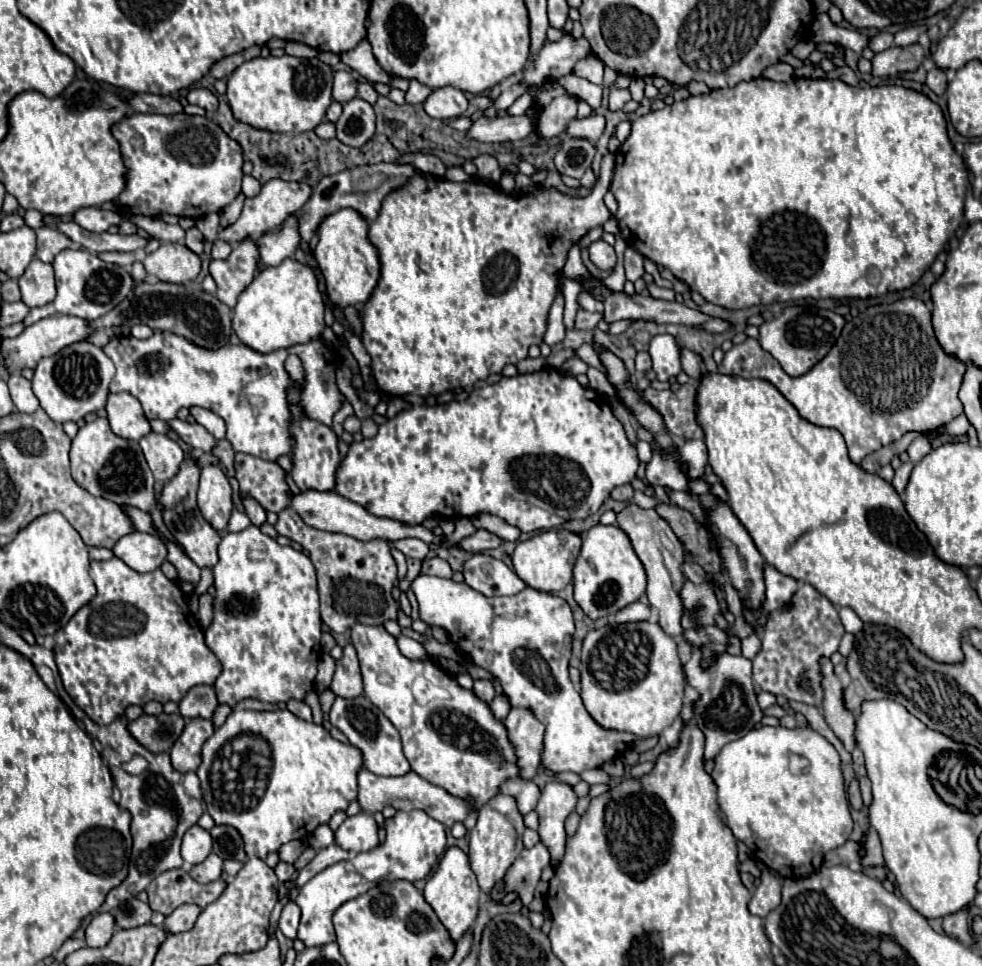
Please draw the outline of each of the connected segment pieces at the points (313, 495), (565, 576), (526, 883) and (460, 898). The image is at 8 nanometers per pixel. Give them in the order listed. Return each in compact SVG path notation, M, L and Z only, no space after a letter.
M304 491L300 495L292 497L292 507L298 511L298 515L304 519L306 525L322 529L322 531L330 531L330 533L342 533L360 541L370 541L370 539L384 539L388 543L406 539L406 537L416 537L422 539L424 543L434 543L440 545L444 541L442 535L436 535L432 529L426 529L422 525L402 525L402 521L390 521L386 517L370 517L370 513L366 513L366 509L362 509L360 505L354 505L352 501L346 501L344 497L338 497L338 493L328 491L328 493L320 493L320 491Z
M546 531L528 541L520 541L512 555L514 571L528 587L544 593L558 593L572 583L572 569L580 553L580 543L582 539L570 531Z
M536 843L532 849L524 849L508 869L506 877L494 887L490 899L498 901L508 891L516 891L524 907L528 907L528 903L534 897L534 889L540 881L540 873L544 867L548 867L548 863L550 863L550 853L542 843Z
M458 847L448 849L440 859L438 869L426 879L424 899L436 911L436 915L442 921L442 925L446 927L450 939L454 943L458 943L466 935L466 931L472 927L476 913L478 913L478 899L480 899L480 889L478 889L474 873L470 869L468 857Z

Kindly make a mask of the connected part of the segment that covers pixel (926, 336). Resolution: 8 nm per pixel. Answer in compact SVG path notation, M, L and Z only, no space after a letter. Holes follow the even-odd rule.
M908 297L886 305L886 309L882 305L868 307L864 313L848 321L830 353L802 377L788 377L778 361L770 353L766 353L756 339L746 339L744 343L734 345L724 355L722 367L718 367L718 371L726 375L760 377L770 381L796 407L800 417L818 427L830 427L840 431L850 451L850 461L860 465L866 455L900 439L908 431L936 431L938 427L950 423L954 417L962 415L958 389L962 385L962 373L966 371L966 365L942 351L932 331L928 307L920 299ZM878 413L890 413L892 417L886 423L876 421Z

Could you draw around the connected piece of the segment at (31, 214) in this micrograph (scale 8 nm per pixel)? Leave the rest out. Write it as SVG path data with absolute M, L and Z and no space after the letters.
M28 209L28 211L26 211L26 215L24 215L24 221L26 221L26 225L28 225L28 227L38 229L38 227L42 227L42 225L44 225L44 215L42 215L40 211L36 211L36 209Z

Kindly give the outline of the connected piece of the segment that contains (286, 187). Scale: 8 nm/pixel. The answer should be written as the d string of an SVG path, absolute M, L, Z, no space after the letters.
M270 179L266 185L262 185L262 191L256 197L246 199L240 219L234 225L222 229L218 235L220 235L220 239L224 239L230 245L234 245L234 243L242 241L248 235L260 237L266 231L274 231L274 229L278 229L282 225L282 221L286 221L286 217L296 215L302 209L302 205L310 199L310 195L312 195L312 189L310 189L308 183L294 183L294 181Z

